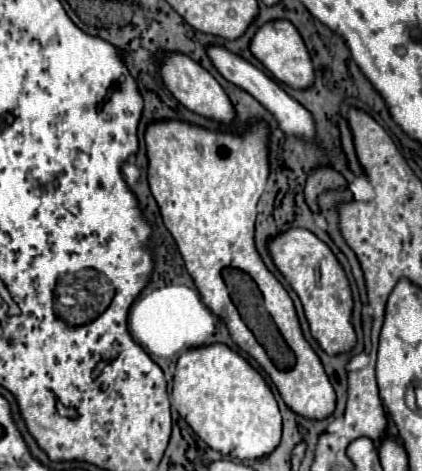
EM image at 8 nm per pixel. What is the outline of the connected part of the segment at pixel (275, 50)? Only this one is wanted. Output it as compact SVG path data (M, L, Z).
M278 19L278 21L270 21L264 27L260 27L260 31L254 35L250 43L250 51L280 83L294 87L294 89L308 89L314 83L312 59L308 55L308 49L300 33L296 31L296 27L290 21Z

